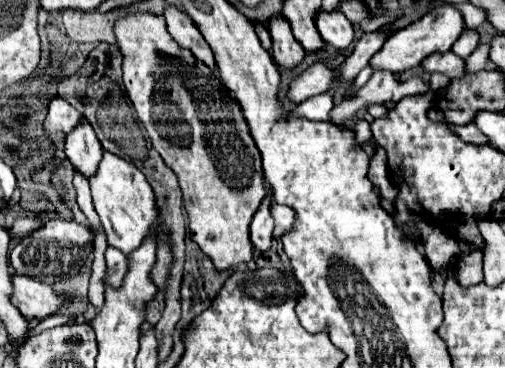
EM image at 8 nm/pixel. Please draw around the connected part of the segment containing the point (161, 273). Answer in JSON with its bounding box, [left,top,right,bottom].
[89,152,173,290]

